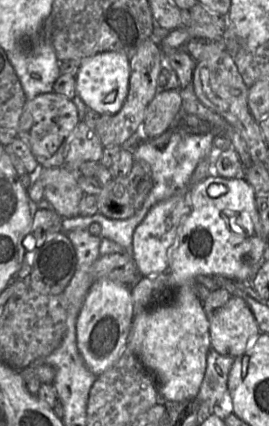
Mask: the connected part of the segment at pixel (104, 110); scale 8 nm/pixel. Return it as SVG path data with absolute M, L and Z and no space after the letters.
M102 52L81 62L76 80L76 93L86 106L100 115L114 115L122 108L128 95L129 57L121 52Z

